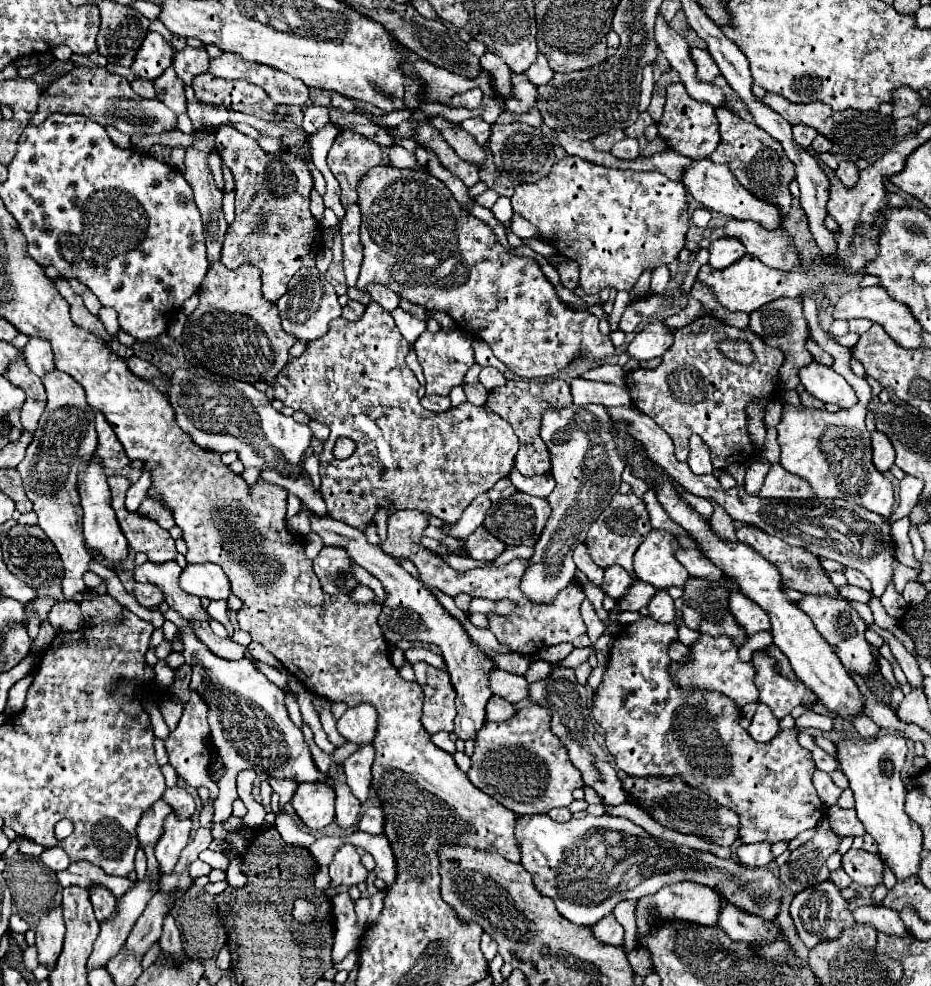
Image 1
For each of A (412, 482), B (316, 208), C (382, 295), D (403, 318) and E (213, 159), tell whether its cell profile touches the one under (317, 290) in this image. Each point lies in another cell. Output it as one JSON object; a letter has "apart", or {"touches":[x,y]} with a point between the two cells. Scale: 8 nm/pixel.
{"A":{"touches":[325,332]},"B":"apart","C":"apart","D":"apart","E":"apart"}

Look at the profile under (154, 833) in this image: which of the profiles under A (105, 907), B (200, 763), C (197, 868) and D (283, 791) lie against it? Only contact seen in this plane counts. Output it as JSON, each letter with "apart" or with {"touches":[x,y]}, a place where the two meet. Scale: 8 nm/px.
{"A":"apart","B":"apart","C":"apart","D":"apart"}

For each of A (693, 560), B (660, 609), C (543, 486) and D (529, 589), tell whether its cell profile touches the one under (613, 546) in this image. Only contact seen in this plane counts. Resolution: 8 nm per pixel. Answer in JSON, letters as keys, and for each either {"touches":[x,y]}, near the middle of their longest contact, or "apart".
{"A":"apart","B":"apart","C":"apart","D":{"touches":[598,517]}}

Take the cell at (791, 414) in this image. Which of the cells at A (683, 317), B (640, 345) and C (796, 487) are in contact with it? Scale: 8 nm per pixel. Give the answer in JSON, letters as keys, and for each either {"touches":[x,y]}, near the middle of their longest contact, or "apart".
{"A":"apart","B":"apart","C":{"touches":[799,476]}}

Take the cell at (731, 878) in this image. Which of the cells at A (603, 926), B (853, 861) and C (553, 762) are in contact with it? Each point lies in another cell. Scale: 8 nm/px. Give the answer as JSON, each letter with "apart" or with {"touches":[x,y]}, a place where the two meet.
{"A":{"touches":[600,919]},"B":"apart","C":{"touches":[532,814]}}

